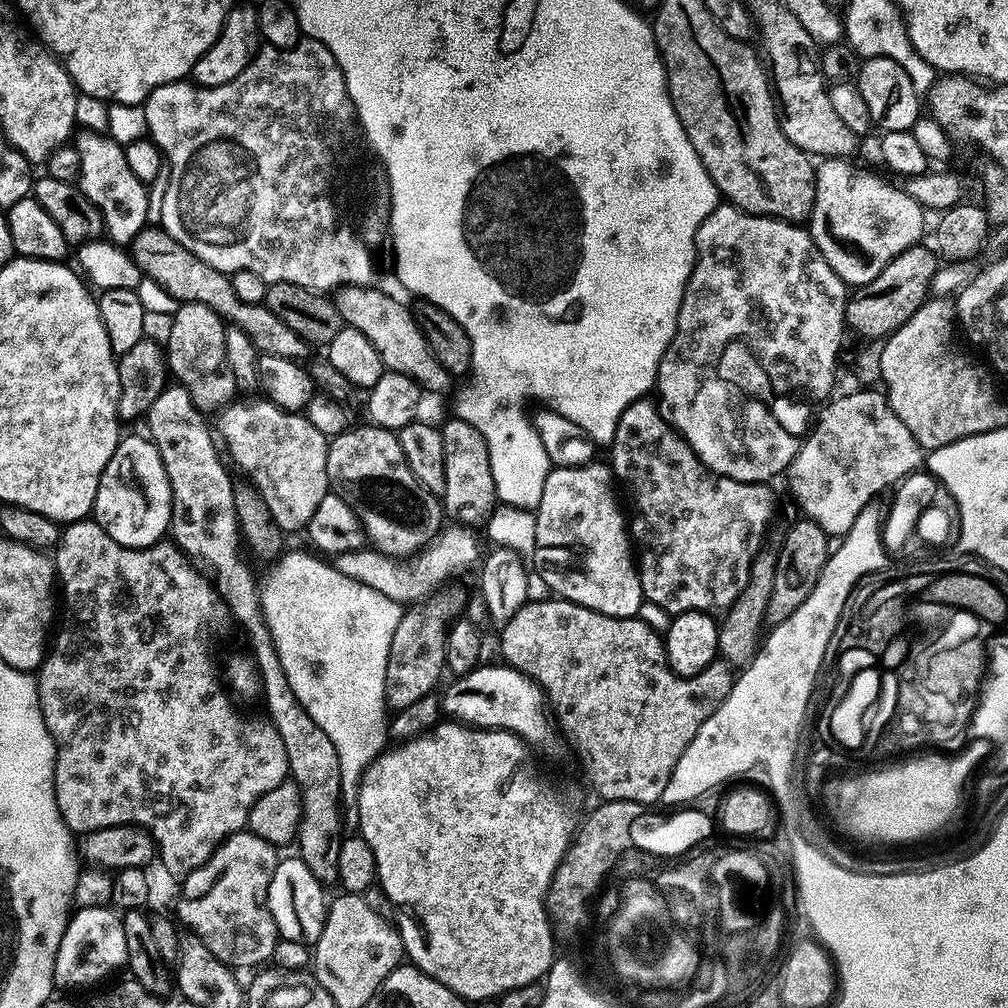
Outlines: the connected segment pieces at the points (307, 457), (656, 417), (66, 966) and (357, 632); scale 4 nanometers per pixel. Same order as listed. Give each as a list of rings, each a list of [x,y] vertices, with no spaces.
[[[241,398],[233,399],[231,403],[224,405],[219,409],[218,417],[220,416],[220,432],[218,428],[218,436],[222,441],[223,447],[226,449],[226,456],[229,461],[233,460],[242,471],[245,472],[247,483],[255,488],[258,495],[266,502],[266,506],[270,506],[270,514],[274,518],[274,522],[280,528],[280,531],[285,534],[291,534],[299,530],[307,529],[310,518],[314,518],[314,510],[318,510],[318,502],[322,502],[322,498],[330,495],[330,485],[328,482],[328,441],[329,437],[324,436],[318,430],[314,430],[314,426],[310,426],[308,417],[300,412],[286,412],[284,409],[273,404],[267,398],[259,398],[260,400],[240,400]]]
[[[648,398],[636,400],[630,406],[626,406],[622,418],[618,418],[618,426],[614,430],[614,438],[610,441],[610,448],[612,448],[610,467],[613,477],[619,483],[621,480],[628,487],[628,492],[632,495],[632,504],[636,507],[636,513],[633,516],[631,513],[630,516],[630,532],[634,537],[635,547],[638,549],[638,571],[645,601],[656,603],[662,610],[671,614],[681,612],[723,614],[727,612],[728,607],[738,598],[738,594],[742,594],[742,590],[747,586],[748,580],[752,576],[752,561],[761,555],[763,548],[760,547],[764,544],[764,535],[767,534],[768,527],[772,524],[772,515],[776,512],[776,496],[768,489],[771,487],[767,483],[739,484],[737,480],[717,476],[716,473],[710,471],[696,457],[695,450],[684,441],[683,436],[672,425],[665,422],[659,407]]]
[[[111,907],[76,908],[71,913],[58,954],[54,958],[53,985],[60,988],[84,988],[107,978],[128,963],[126,930],[123,919]]]
[[[285,551],[276,573],[263,580],[260,601],[294,698],[302,702],[306,714],[318,722],[338,750],[340,823],[345,833],[356,834],[360,831],[358,800],[364,771],[386,748],[382,727],[386,666],[402,605],[346,578],[327,559],[311,555]]]

